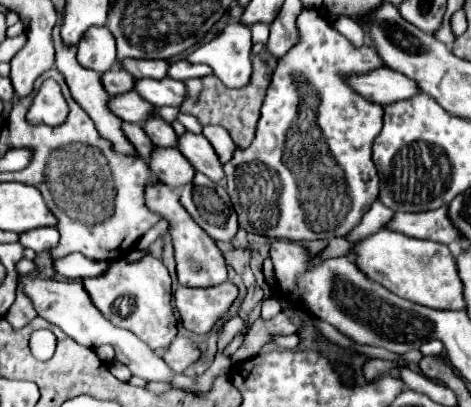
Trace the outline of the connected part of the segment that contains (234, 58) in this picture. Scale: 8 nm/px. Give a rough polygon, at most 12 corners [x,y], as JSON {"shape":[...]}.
{"shape":[[228,24],[186,60],[208,64],[228,88],[252,76],[250,28]]}

